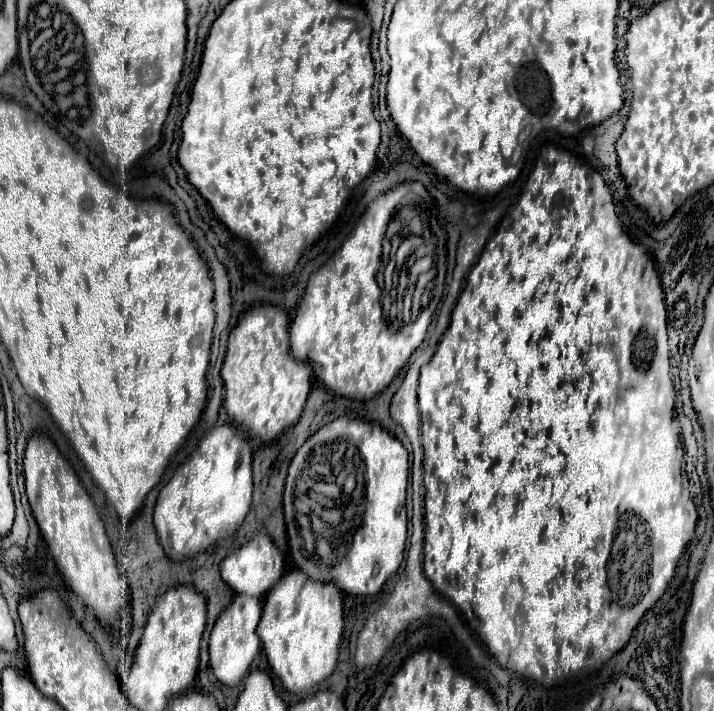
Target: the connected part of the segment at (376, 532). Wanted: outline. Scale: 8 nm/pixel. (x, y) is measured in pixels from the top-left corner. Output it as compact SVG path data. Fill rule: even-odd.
M338 418L338 420L330 422L328 426L324 426L322 430L318 430L296 452L296 456L292 458L292 462L288 466L288 476L286 476L284 514L286 514L286 528L288 528L288 544L290 544L292 562L300 570L304 570L308 576L312 576L314 580L322 580L322 582L332 580L332 582L336 582L338 588L342 588L342 590L346 590L350 594L358 594L358 596L374 596L374 594L378 594L382 584L386 582L386 578L398 570L398 566L402 564L402 558L404 558L406 526L408 526L408 518L406 518L406 482L408 482L408 452L400 444L400 440L390 436L378 422L360 422L360 420ZM306 532L314 532L316 540L320 540L324 544L324 548L318 550L316 544L314 544L312 550L306 550Z

